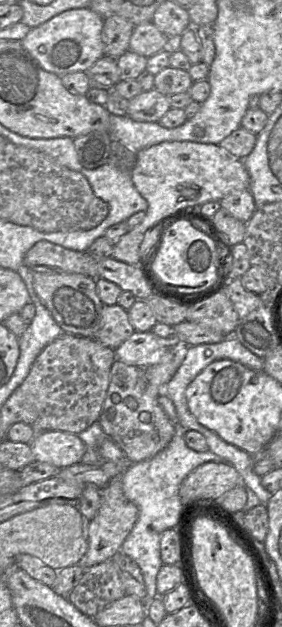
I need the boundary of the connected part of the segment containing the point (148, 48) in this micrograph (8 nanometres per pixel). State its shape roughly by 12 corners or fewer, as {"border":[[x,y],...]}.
{"border":[[153,22],[134,27],[129,49],[149,58],[175,42]]}

